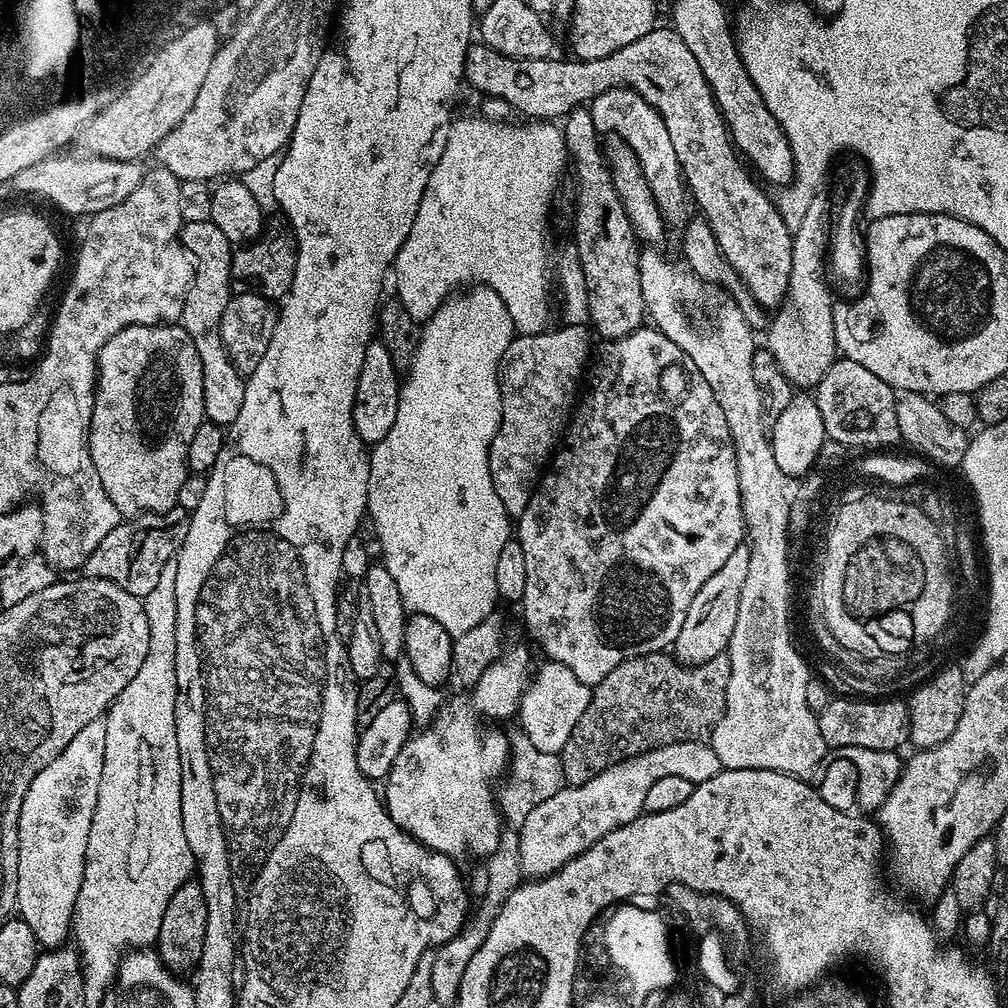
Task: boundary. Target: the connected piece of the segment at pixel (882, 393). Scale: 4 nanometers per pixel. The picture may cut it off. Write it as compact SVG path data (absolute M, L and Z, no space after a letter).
M837 358L814 389L818 410L822 410L824 434L829 441L849 444L862 450L884 450L887 444L901 443L896 413L897 393L878 374L870 374L858 362Z

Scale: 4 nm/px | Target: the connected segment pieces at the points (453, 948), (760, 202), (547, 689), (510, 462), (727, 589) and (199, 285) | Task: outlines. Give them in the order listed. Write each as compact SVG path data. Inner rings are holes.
M514 830L503 831L500 835L499 850L486 861L486 892L482 898L480 907L471 911L470 919L465 923L459 935L448 943L441 944L435 949L434 962L432 964L431 990L433 999L448 1007L453 1005L456 996L460 993L461 984L465 978L466 967L472 964L472 959L477 955L479 946L488 940L490 926L498 916L498 910L505 904L507 898L522 883L520 870L520 845L519 833Z
M657 26L650 34L638 38L638 42L630 42L630 46L622 46L622 50L614 50L614 54L606 54L606 58L556 59L531 60L507 56L482 42L473 42L469 44L468 53L464 59L464 80L472 83L478 91L485 92L483 94L485 97L504 100L508 103L509 109L516 111L517 108L524 115L521 117L535 118L540 122L563 117L572 108L587 105L596 95L612 87L624 85L625 88L632 88L651 108L656 109L662 122L666 122L666 130L670 133L674 154L678 154L684 183L690 191L691 199L692 196L696 199L696 204L700 207L699 215L710 226L726 262L739 274L740 280L748 288L748 293L756 299L761 308L779 309L788 295L793 229L789 228L782 218L777 201L773 197L771 200L759 188L761 185L754 179L753 173L749 171L740 153L736 151L732 137L728 135L728 128L724 125L724 115L720 113L720 107L716 105L714 94L706 82L706 74L702 74L702 66L698 66L686 42L682 42L682 38L678 38L678 34L671 27Z
M552 661L544 664L537 674L535 671L524 691L518 709L518 721L521 722L521 731L527 734L537 750L559 755L574 726L585 713L592 691L589 685L574 678L568 666Z
M568 322L565 325L565 328L553 327L551 330L536 332L532 336L517 335L510 342L510 346L506 346L504 357L500 360L502 418L494 434L494 442L490 442L488 461L494 490L512 518L519 518L522 510L526 510L526 502L530 502L532 491L536 489L550 457L555 453L563 437L578 400L578 389L581 387L586 365L590 360L589 329L587 327L584 329L583 323L580 322Z
M741 546L702 582L702 590L694 594L690 610L686 610L686 622L678 630L674 645L674 655L681 664L701 664L710 662L728 651L730 634L734 634L734 622L738 622L738 598L742 598L742 585L746 582L746 569L750 567L750 547Z
M210 218L204 220L189 219L180 229L180 243L192 255L196 265L196 276L192 279L190 290L186 294L184 309L179 323L190 334L190 342L194 342L194 350L198 350L198 358L202 362L202 390L204 391L204 415L216 424L230 426L238 418L238 410L242 410L245 377L232 364L228 351L220 337L222 314L226 310L233 291L232 253L234 245L214 226Z

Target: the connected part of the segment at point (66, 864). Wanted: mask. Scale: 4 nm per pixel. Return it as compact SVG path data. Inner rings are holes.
M99 716L87 726L82 726L66 749L40 771L30 784L19 814L19 864L18 894L16 907L19 917L34 931L41 947L51 950L61 947L71 933L72 916L76 909L78 890L81 889L85 872L86 845L89 841L90 825L97 806L98 785L105 762L107 717Z

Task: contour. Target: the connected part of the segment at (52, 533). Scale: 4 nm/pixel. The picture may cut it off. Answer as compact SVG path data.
M96 475L87 477L90 486L84 486L86 490L76 496L76 502L72 506L42 506L50 508L44 510L44 538L42 541L42 555L54 569L64 574L72 574L75 570L83 569L86 558L94 554L94 549L110 530L114 530L122 522L122 514L114 502L106 494L102 482Z

